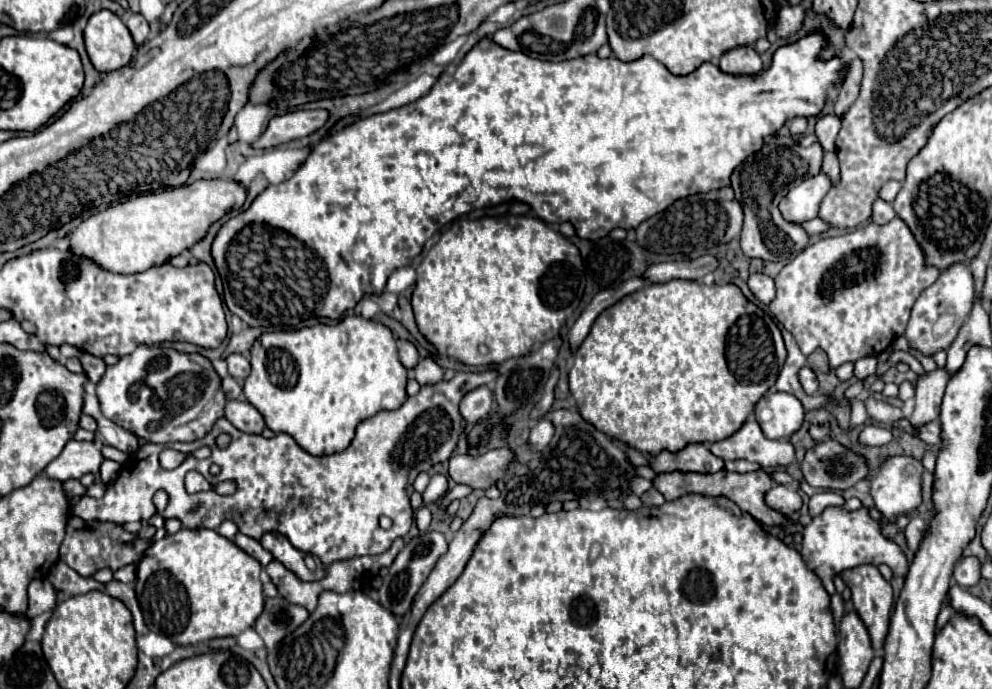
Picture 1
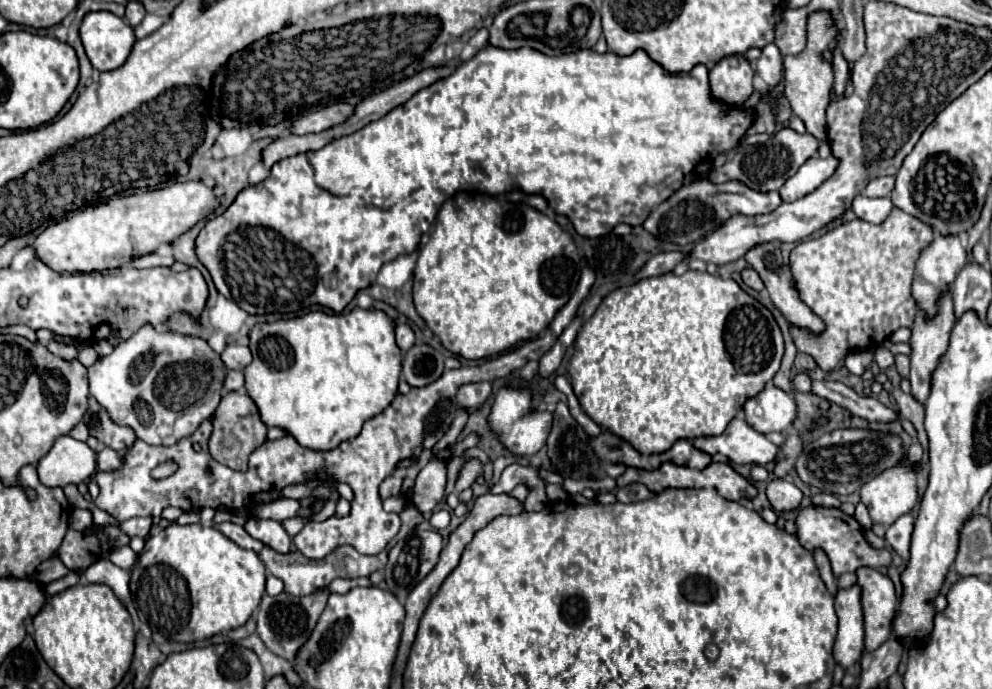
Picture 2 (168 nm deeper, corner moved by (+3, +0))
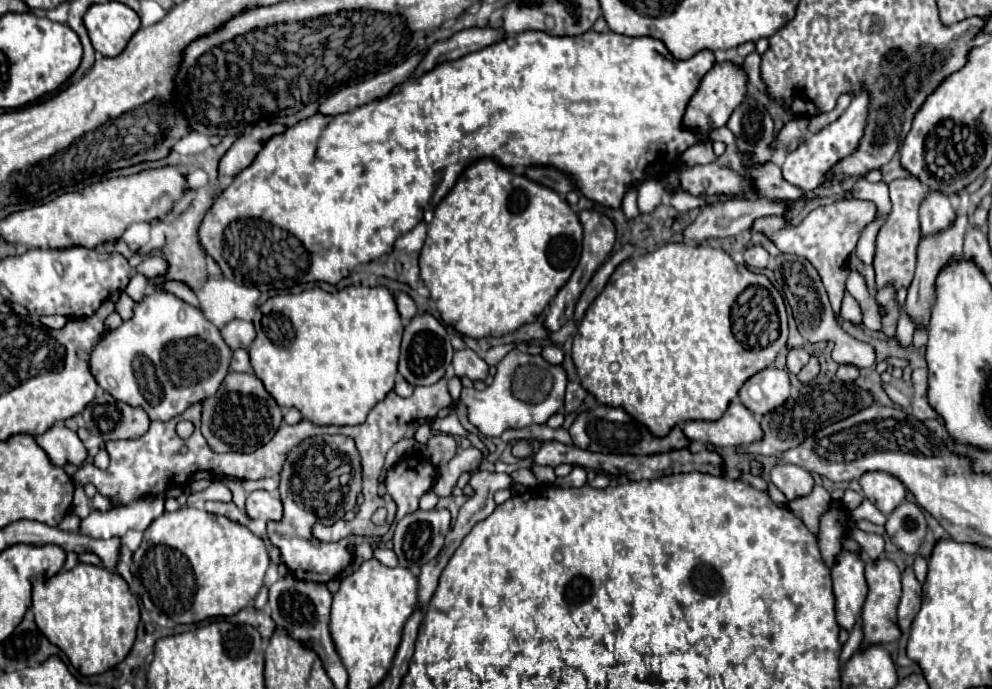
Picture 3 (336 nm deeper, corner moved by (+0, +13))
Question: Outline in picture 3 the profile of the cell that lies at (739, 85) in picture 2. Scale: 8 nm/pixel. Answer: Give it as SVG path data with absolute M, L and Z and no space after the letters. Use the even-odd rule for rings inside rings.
M733 61L715 63L713 69L703 77L693 99L689 101L683 125L689 129L697 129L701 133L709 133L715 127L723 127L729 121L731 113L737 109L737 105L741 105L745 95L747 95L747 77L745 77L745 71L741 69L741 65L737 65Z

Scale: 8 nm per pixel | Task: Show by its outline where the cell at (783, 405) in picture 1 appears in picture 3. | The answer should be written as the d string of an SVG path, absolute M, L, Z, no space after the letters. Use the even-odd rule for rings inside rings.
M767 367L755 373L739 391L741 403L755 415L765 415L789 399L791 381L787 371Z

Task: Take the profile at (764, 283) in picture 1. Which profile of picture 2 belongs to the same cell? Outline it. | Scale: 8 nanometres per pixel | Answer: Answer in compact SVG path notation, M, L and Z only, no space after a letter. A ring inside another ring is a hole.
M744 268L742 270L742 280L744 280L744 284L746 286L750 286L750 288L754 288L754 290L764 290L764 282L762 282L762 278L760 278L760 274L754 270L754 268Z

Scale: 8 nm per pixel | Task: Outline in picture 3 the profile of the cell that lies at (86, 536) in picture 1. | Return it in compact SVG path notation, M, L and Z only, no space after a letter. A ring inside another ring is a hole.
M67 513L67 517L59 523L59 529L75 533L75 531L79 531L79 525L81 525L81 519L75 513Z

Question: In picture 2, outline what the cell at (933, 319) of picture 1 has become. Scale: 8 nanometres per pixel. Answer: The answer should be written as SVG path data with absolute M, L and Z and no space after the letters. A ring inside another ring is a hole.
M934 236L916 262L912 284L914 300L926 298L926 302L930 302L938 290L946 290L946 286L952 288L954 274L958 274L962 262L968 262L968 254L958 236Z

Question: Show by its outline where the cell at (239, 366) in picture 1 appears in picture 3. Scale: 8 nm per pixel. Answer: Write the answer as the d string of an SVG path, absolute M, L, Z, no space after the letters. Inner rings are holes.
M235 319L231 323L227 323L223 329L221 329L221 335L223 335L223 341L235 351L235 349L247 349L253 339L255 339L255 329L253 329L253 323L251 321L241 321L241 319Z

